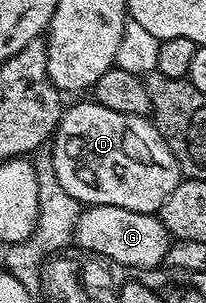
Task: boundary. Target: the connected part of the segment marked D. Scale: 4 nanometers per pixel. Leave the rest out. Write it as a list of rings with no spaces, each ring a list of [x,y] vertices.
[[[93,101],[78,103],[71,111],[69,108],[63,114],[53,143],[54,175],[62,188],[82,205],[116,205],[120,209],[132,209],[136,213],[158,213],[172,189],[176,189],[176,185],[184,178],[169,145],[147,116],[116,113],[116,109],[108,109]]]

